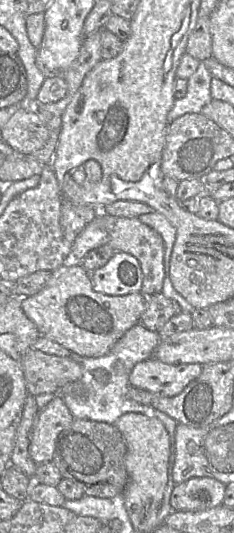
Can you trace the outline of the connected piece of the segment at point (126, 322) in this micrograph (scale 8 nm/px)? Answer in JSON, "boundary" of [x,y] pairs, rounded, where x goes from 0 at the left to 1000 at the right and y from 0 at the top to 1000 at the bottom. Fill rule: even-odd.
{"boundary":[[[282,493],[218,510],[175,546],[90,559],[90,580],[145,606],[171,630],[256,645],[303,662],[415,672],[457,664],[556,615],[598,606],[624,559],[603,548],[530,555],[410,548],[385,512],[342,493]]]}

